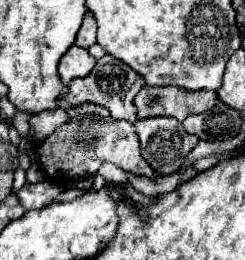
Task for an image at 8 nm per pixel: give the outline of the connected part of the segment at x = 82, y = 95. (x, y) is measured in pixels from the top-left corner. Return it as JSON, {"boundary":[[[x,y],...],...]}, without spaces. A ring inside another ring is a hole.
{"boundary":[[[102,56],[96,66],[92,68],[92,72],[84,78],[72,80],[68,86],[68,102],[70,104],[84,104],[84,102],[92,102],[92,104],[100,104],[104,108],[110,110],[114,120],[128,120],[128,122],[136,122],[136,110],[134,110],[134,96],[138,94],[138,90],[144,86],[144,78],[134,72],[128,64],[124,64],[122,60],[114,58],[114,56]]]}

